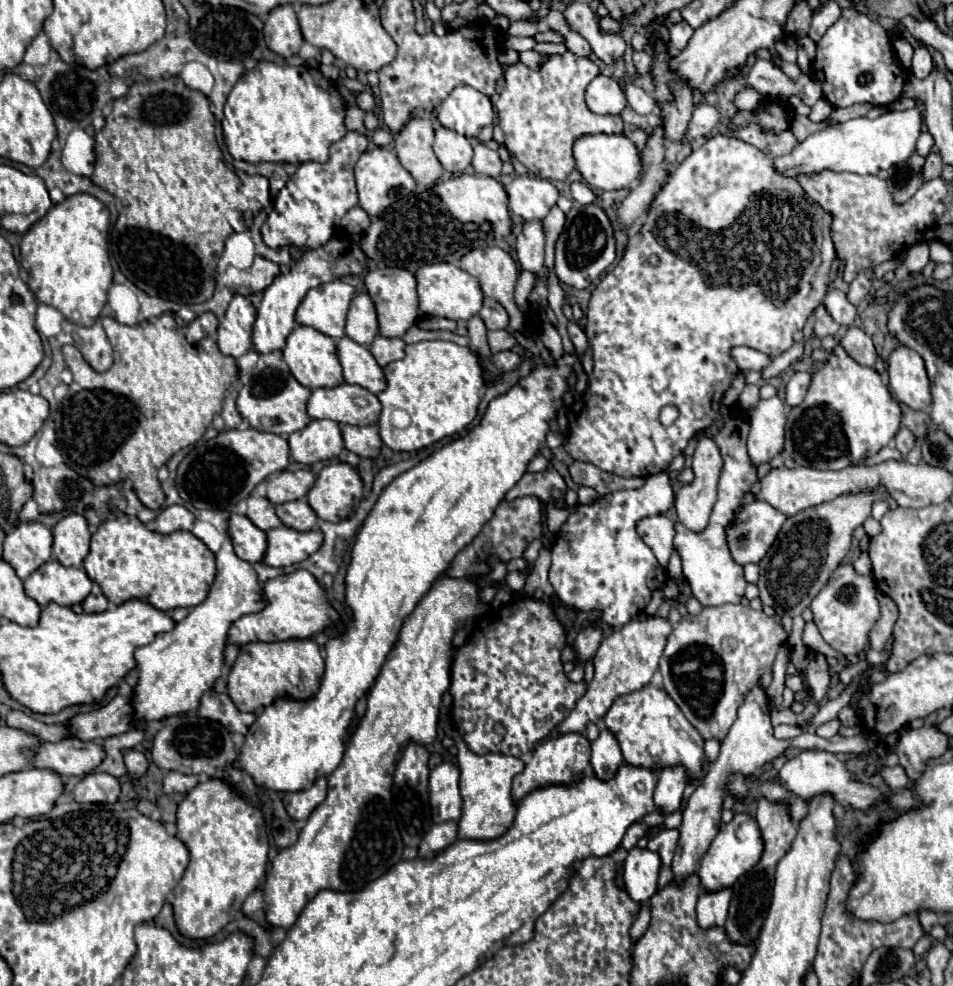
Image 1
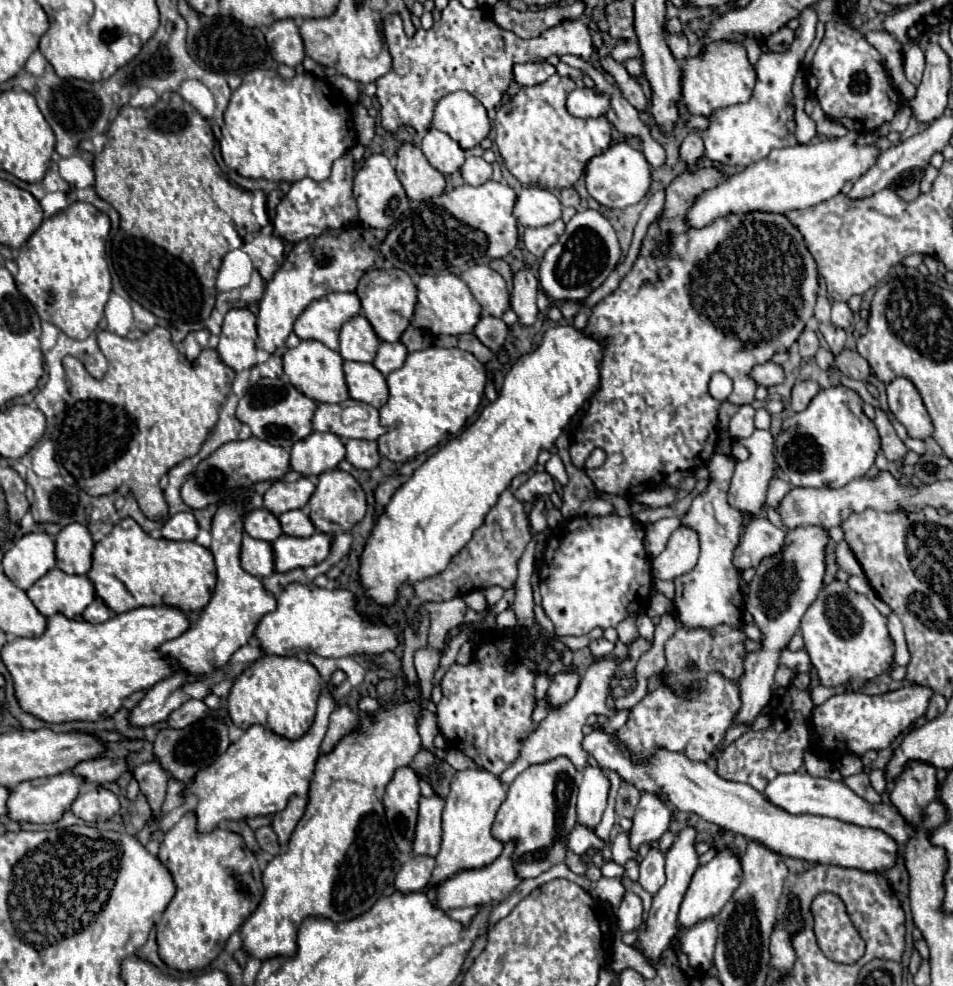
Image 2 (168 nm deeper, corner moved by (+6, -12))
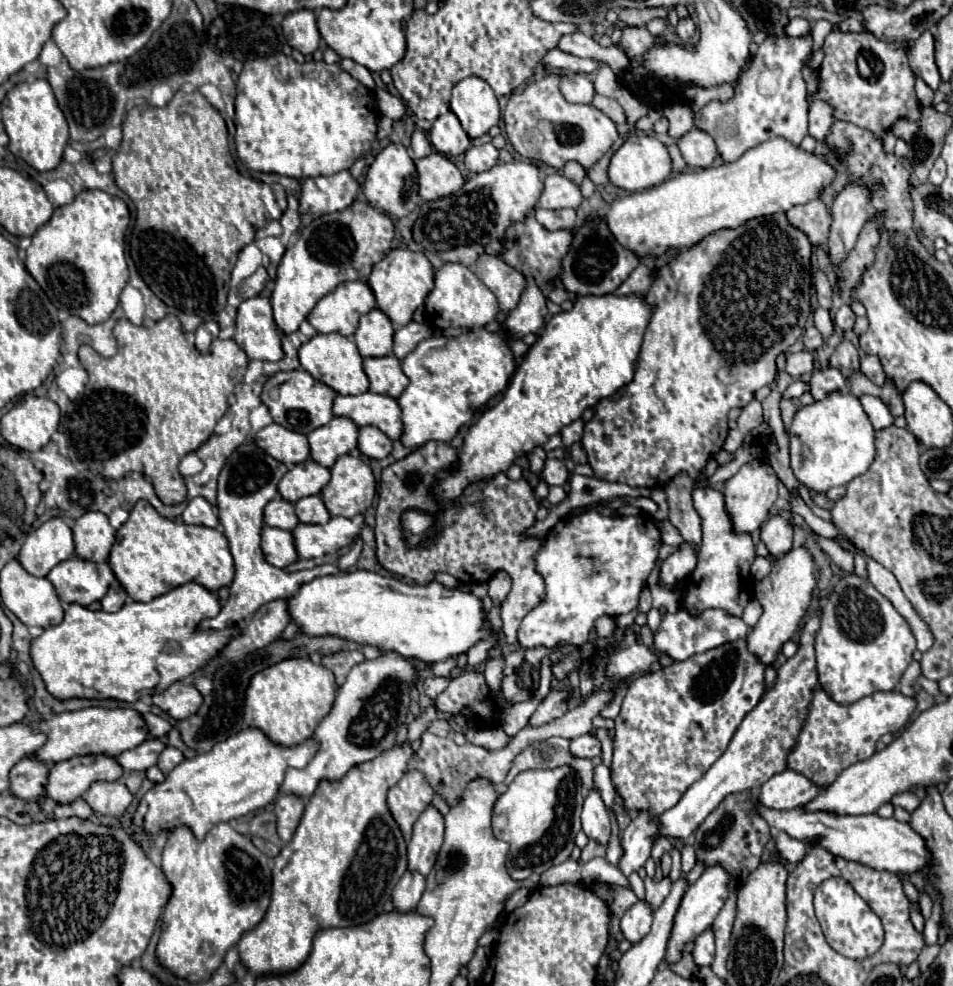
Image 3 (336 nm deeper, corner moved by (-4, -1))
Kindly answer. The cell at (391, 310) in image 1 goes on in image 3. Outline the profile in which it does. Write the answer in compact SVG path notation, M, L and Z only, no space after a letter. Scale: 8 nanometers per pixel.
M392 249L380 263L374 265L368 277L368 285L374 291L378 309L390 317L394 327L402 327L412 321L412 313L424 303L426 295L432 291L434 267L424 253L416 253L408 249Z

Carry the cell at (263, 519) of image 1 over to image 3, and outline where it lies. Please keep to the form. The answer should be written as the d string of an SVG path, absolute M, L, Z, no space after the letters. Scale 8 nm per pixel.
M274 499L264 509L264 523L270 527L280 527L292 531L300 521L296 517L294 505L286 499Z

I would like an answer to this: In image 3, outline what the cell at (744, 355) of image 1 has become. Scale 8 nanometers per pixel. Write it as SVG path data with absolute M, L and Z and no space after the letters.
M800 351L800 353L788 355L788 359L786 359L786 371L794 379L812 373L814 371L814 355L810 351Z

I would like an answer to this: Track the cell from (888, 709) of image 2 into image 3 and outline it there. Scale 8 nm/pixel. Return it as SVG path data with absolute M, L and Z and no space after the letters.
M822 689L814 691L808 717L800 729L796 745L788 753L788 769L804 773L816 785L830 785L848 765L864 761L876 753L876 741L886 733L898 733L906 727L916 699L904 697L900 691L874 693L854 705L834 703Z

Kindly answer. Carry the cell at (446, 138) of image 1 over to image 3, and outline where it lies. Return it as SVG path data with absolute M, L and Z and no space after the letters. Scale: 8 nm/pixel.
M448 111L434 121L430 129L430 143L436 147L438 153L446 157L456 157L466 153L466 149L470 147L470 137L464 133L458 117Z

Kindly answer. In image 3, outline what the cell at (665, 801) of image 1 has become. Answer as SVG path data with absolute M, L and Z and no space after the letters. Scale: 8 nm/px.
M640 811L636 819L632 819L632 823L624 829L620 839L622 857L618 859L616 867L626 877L630 877L634 871L644 867L644 863L650 859L654 833L656 833L656 823L648 811Z

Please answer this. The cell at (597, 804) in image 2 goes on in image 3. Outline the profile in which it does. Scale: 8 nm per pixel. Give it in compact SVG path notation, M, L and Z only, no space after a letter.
M590 791L590 795L584 801L584 811L582 811L582 831L588 835L588 839L608 845L610 841L610 815L604 807L604 801L600 799L598 791Z

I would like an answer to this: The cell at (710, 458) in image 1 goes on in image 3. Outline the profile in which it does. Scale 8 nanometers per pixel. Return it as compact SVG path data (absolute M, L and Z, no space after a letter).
M682 543L680 551L672 553L668 559L662 561L660 583L664 585L664 589L672 589L676 583L690 577L696 567L696 561L698 559L694 555L694 547L690 543Z

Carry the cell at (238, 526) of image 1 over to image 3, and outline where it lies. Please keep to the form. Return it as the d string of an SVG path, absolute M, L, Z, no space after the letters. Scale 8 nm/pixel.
M264 525L262 529L262 551L266 561L274 567L288 567L298 559L292 533L270 525Z

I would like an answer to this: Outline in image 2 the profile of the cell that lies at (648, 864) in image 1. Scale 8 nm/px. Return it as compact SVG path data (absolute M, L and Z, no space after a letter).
M626 892L618 908L618 926L622 932L634 930L642 922L642 900L634 892Z

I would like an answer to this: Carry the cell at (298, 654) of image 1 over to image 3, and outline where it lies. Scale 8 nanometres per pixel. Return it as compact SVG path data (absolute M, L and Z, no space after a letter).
M286 659L256 673L246 689L244 721L248 727L260 729L272 743L294 747L312 737L316 725L330 713L336 699L336 683L332 671L310 659Z

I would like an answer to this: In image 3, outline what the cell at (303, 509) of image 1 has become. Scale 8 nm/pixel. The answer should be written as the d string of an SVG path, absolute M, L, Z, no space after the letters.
M310 495L294 503L296 515L302 523L326 523L330 519L330 513L322 501L320 495Z

